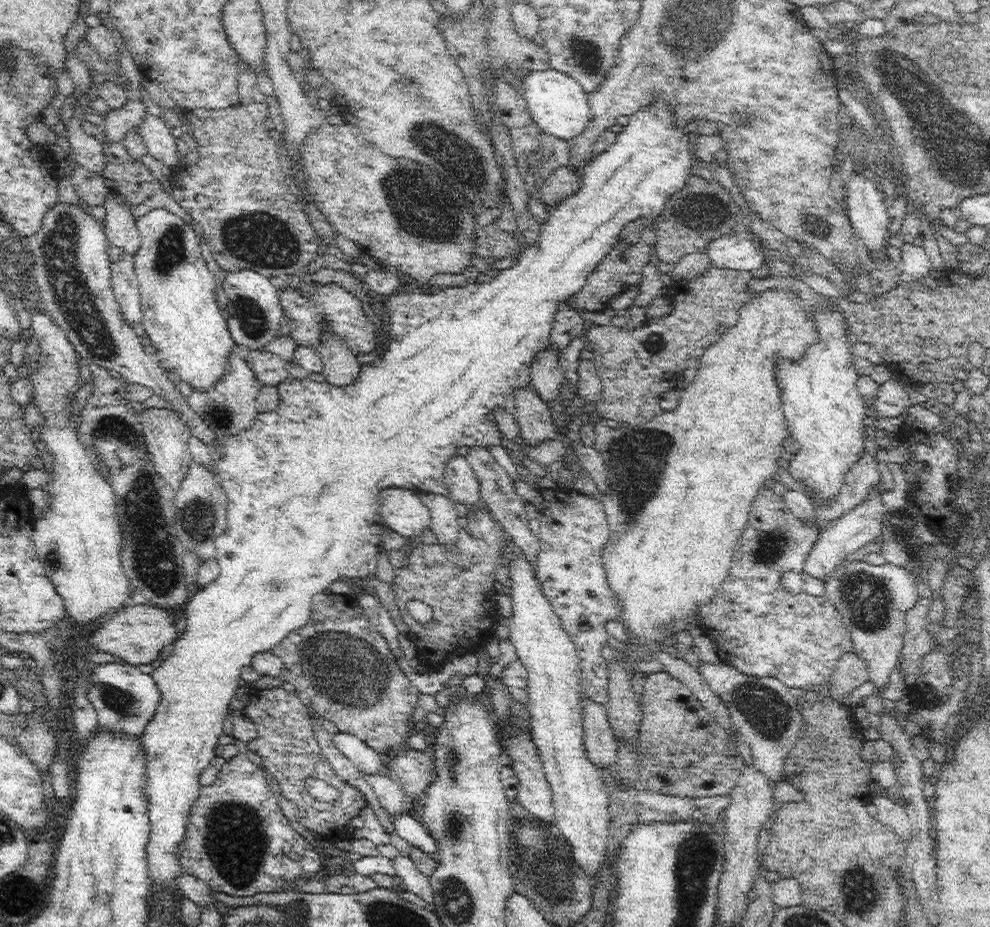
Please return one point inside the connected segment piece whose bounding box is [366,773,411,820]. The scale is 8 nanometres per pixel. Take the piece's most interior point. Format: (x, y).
(392, 797)

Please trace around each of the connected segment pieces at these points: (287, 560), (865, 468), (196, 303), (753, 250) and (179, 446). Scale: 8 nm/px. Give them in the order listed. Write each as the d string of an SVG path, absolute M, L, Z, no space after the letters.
M659 107L650 113L641 113L630 117L630 122L618 133L616 144L608 148L594 160L588 161L581 169L581 188L578 193L563 199L556 210L549 213L548 224L542 226L540 246L532 248L523 246L517 254L515 266L503 270L490 282L473 283L464 287L446 287L434 293L414 293L414 289L401 288L386 297L386 306L389 308L389 330L387 346L379 351L380 356L371 364L361 364L359 373L351 383L345 385L330 384L328 381L316 382L310 377L296 378L289 375L284 382L277 386L279 402L272 411L258 413L253 423L240 434L223 439L226 456L217 464L217 472L222 491L227 498L226 527L222 536L216 540L215 558L220 565L220 574L205 586L204 590L196 592L188 599L185 607L186 628L182 633L177 633L173 640L172 652L161 660L160 666L154 669L151 675L157 684L157 703L152 718L145 726L143 733L146 743L146 757L148 757L148 795L150 795L150 843L148 844L148 861L150 861L150 875L154 879L154 889L172 883L179 874L179 866L175 859L176 843L184 832L185 816L196 800L198 789L197 776L204 770L215 757L214 748L224 732L225 714L229 712L228 706L236 696L238 680L242 668L251 664L255 654L273 649L282 642L290 632L304 626L313 607L313 597L322 590L329 588L331 583L342 577L364 578L368 574L375 574L376 561L383 555L382 534L387 529L385 522L378 514L380 509L380 490L384 488L407 489L416 493L438 494L452 499L450 490L444 483L444 466L448 458L457 455L460 447L486 448L487 446L502 447L502 439L492 419L494 412L500 409L514 414L516 410L516 396L520 390L531 386L530 367L535 362L539 352L549 348L549 330L554 303L558 299L568 299L585 283L585 278L600 260L606 256L614 237L619 234L622 226L636 218L647 216L653 220L654 215L660 215L663 206L684 184L690 167L695 161L692 142L688 130L676 130L671 125L672 117Z
M863 436L863 458L855 465L853 472L849 475L847 488L840 494L834 506L830 508L818 508L821 521L840 519L844 514L850 512L859 502L867 498L867 494L874 486L880 483L880 458L878 450L881 450L875 440Z
M162 208L144 213L142 216L139 216L137 218L136 226L140 231L140 242L137 249L133 252L133 271L136 275L136 280L139 286L141 324L142 328L146 330L145 338L147 338L147 342L144 343L151 352L151 355L156 358L156 362L160 365L160 368L163 368L167 374L169 374L175 380L178 382L184 382L186 386L190 386L190 388L192 388L193 392L201 392L201 394L204 394L204 392L210 392L210 390L214 390L214 388L216 388L220 382L224 382L224 380L226 380L226 376L230 374L230 370L232 370L232 354L237 352L237 344L232 338L229 328L227 327L226 313L224 310L220 309L220 306L218 306L218 302L216 301L216 294L214 293L214 288L216 288L213 281L214 277L212 277L212 274L209 273L206 263L201 256L195 231L192 229L192 227L188 226L184 220L181 220L180 217Z
M734 232L720 235L707 247L713 266L751 271L766 261L763 249L758 248L746 237L738 237Z
M142 406L136 413L146 441L147 450L152 456L157 472L176 490L180 482L193 465L189 440L191 436L183 420L172 408L156 408L156 406Z

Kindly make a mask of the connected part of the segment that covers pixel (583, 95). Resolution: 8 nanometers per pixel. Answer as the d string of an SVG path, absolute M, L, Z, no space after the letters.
M554 67L525 76L524 95L530 113L546 134L566 141L580 136L591 122L590 99L582 83Z

